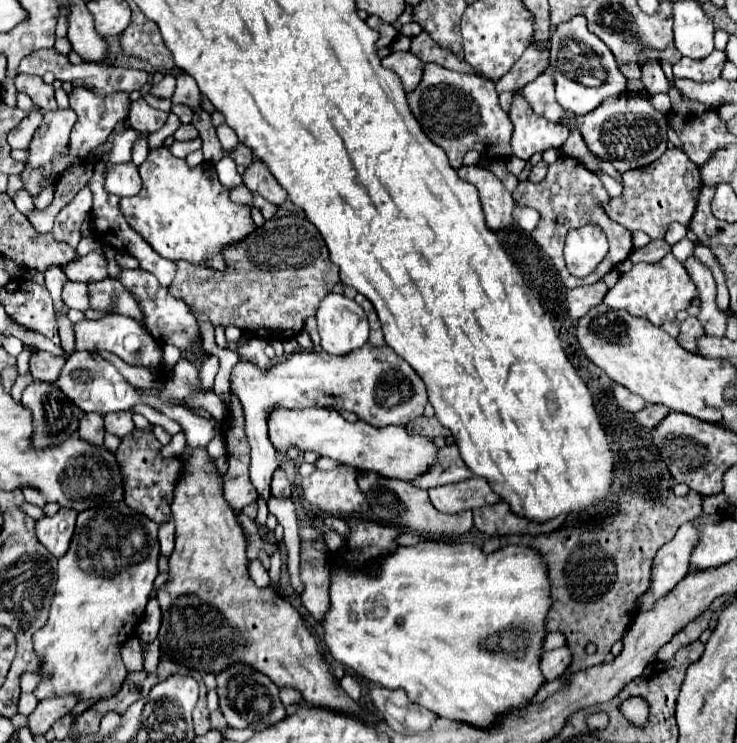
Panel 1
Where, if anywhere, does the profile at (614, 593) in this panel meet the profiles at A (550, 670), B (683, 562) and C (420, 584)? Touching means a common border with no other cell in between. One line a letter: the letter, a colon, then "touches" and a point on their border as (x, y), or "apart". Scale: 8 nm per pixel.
A: touches (571, 661)
B: touches (653, 559)
C: touches (547, 571)

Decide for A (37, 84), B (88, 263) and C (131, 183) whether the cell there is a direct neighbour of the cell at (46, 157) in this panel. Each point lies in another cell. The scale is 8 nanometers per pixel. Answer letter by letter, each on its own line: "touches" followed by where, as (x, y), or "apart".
A: touches (49, 110)
B: apart
C: apart

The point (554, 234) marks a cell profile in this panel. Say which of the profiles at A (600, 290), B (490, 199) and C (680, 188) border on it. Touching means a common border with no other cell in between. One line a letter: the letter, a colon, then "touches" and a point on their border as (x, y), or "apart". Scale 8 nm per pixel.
A: touches (585, 285)
B: touches (514, 199)
C: touches (614, 220)

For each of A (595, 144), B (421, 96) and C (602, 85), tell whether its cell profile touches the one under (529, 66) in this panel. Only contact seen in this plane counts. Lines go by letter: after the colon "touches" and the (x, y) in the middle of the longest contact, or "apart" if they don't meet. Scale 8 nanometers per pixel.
A: apart
B: touches (495, 88)
C: touches (549, 57)

